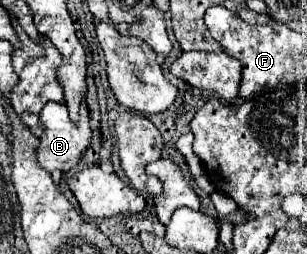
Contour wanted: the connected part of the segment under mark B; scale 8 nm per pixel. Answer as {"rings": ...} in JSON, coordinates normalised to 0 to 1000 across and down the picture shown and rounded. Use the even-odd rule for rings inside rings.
{"rings":[[[160,398],[134,453],[127,476],[140,492],[140,516],[127,531],[127,579],[121,579],[121,634],[147,673],[225,673],[251,650],[251,626],[264,618],[264,602],[283,587],[290,547],[296,547],[296,508],[290,508],[290,445],[283,445],[283,413],[270,406],[257,429],[257,476],[231,476],[225,437],[212,421],[212,406],[173,406]]]}

